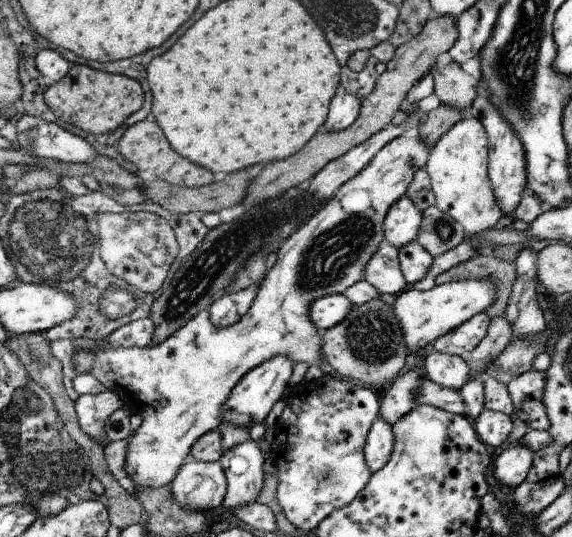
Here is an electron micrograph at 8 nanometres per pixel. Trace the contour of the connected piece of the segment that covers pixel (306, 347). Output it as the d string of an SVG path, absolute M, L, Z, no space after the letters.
M416 131L411 133L404 133L397 138L394 138L391 142L388 142L384 147L378 150L378 153L370 160L370 163L362 171L359 171L352 179L343 183L334 193L334 195L310 218L304 222L297 229L296 232L291 233L279 247L277 251L276 264L270 271L267 271L265 278L259 285L258 295L255 298L254 305L248 310L248 313L240 319L238 323L228 326L227 328L218 328L212 319L210 319L210 311L204 310L195 315L190 322L186 322L184 327L181 327L175 334L172 334L166 342L162 342L157 346L146 346L143 348L109 348L105 346L100 348L97 352L81 351L76 352L73 357L75 363L75 370L78 374L92 374L98 381L101 381L110 391L117 392L123 399L124 404L130 407L130 410L137 412L141 415L143 421L140 427L136 429L134 434L130 434L127 437L128 444L126 447L125 465L126 473L130 476L130 479L134 482L136 488L161 488L162 486L168 486L175 477L178 475L182 465L189 459L192 447L195 443L207 434L209 431L218 429L219 425L223 421L223 407L226 405L227 399L232 394L232 391L236 385L240 382L240 379L246 377L251 370L254 370L256 366L261 363L267 362L274 356L288 356L295 364L306 363L309 367L311 365L317 365L323 369L326 369L325 361L323 359L323 338L322 332L315 326L315 323L311 320L311 303L316 299L320 299L330 294L343 294L350 286L354 286L356 282L363 279L365 271L367 269L368 262L371 262L371 257L378 251L379 245L385 239L383 223L386 221L387 214L390 213L390 209L399 201L404 195L406 195L417 171L424 169L427 165L427 159L430 157L430 147L427 143L424 143L424 139L418 135Z

